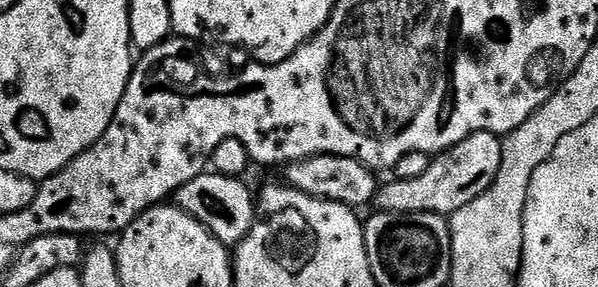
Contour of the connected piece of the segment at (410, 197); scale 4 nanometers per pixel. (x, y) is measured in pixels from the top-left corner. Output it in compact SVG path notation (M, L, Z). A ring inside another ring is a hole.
M474 132L429 161L422 176L410 180L396 178L389 186L377 189L374 206L386 214L442 214L451 216L458 208L466 208L470 200L478 200L494 184L502 165L503 141L501 135Z

